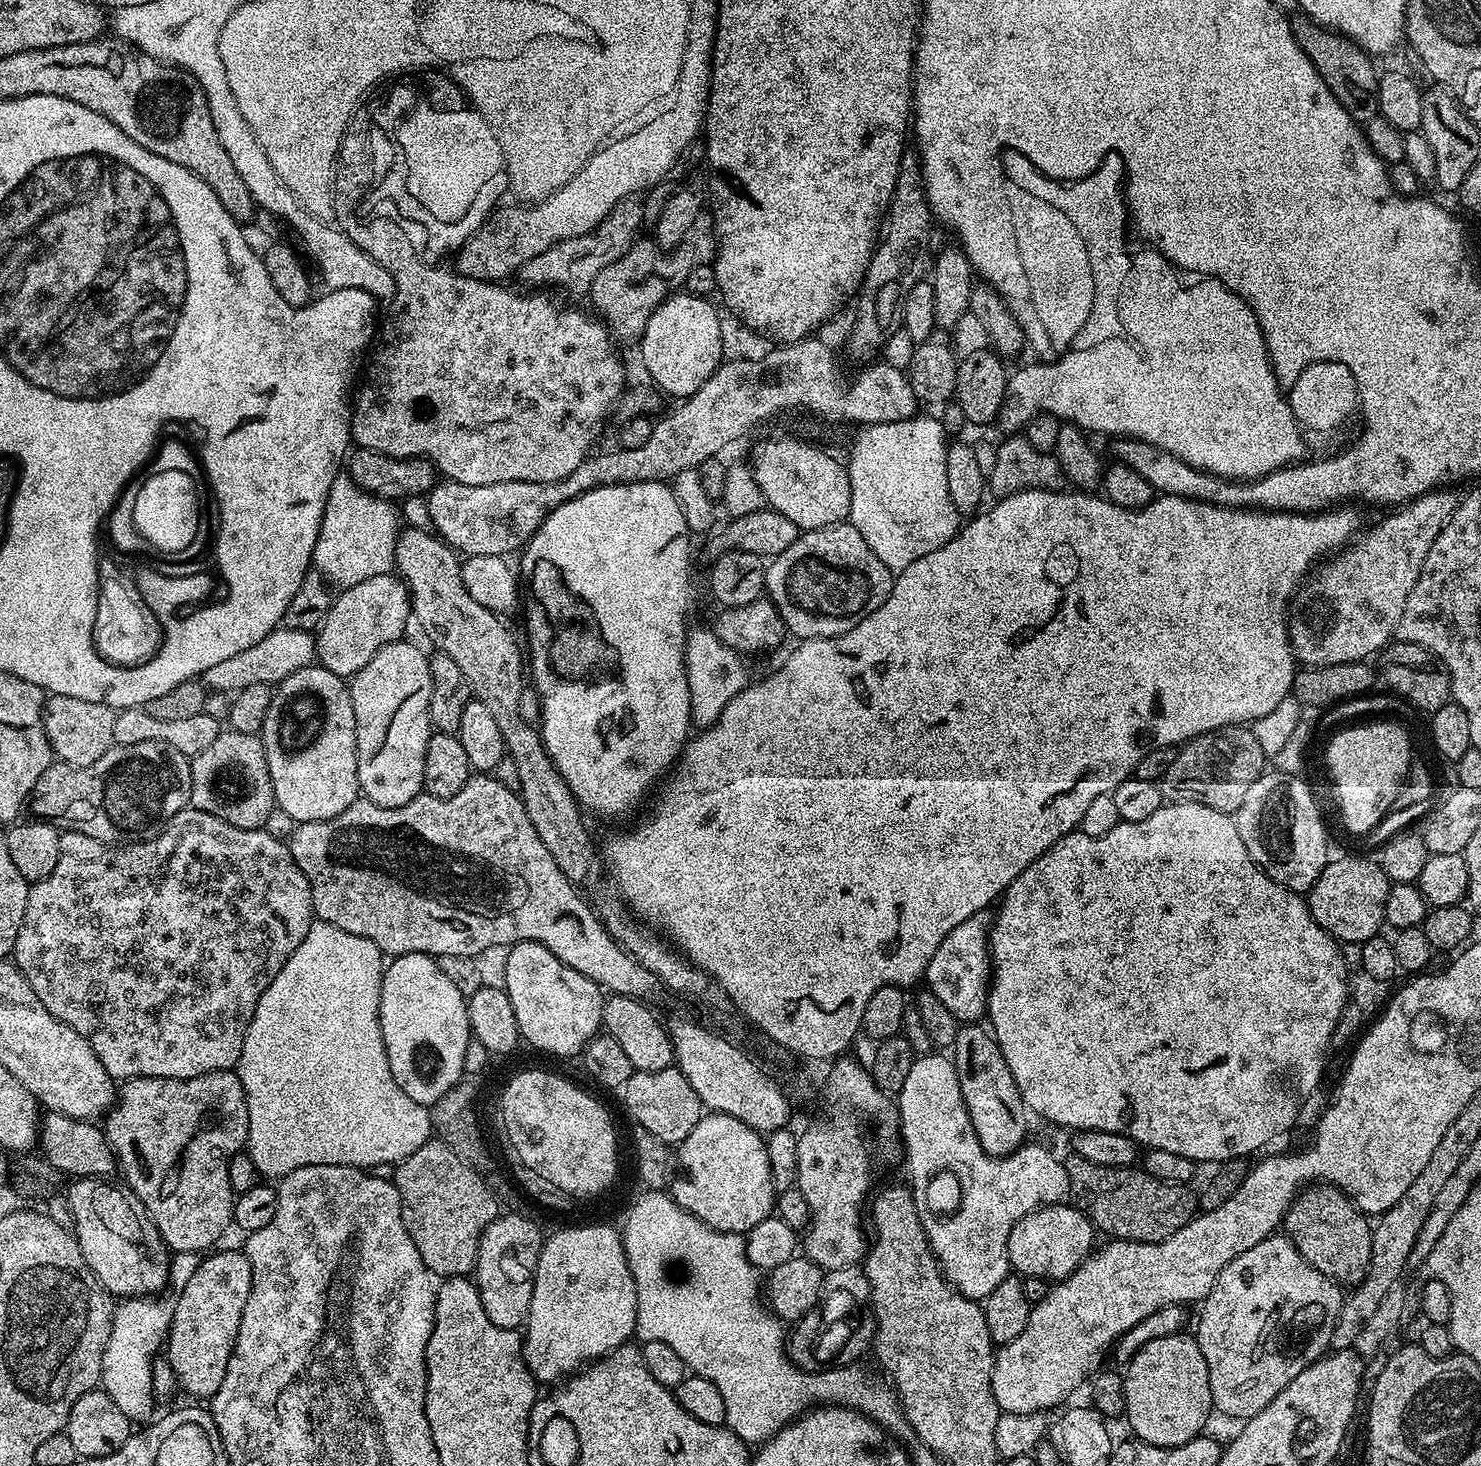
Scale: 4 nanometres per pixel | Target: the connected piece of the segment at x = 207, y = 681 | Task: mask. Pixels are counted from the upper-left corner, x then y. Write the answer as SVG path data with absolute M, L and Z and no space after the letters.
M277 626L262 642L254 642L247 650L242 650L215 666L210 666L202 677L202 683L209 692L235 694L246 690L246 686L259 684L280 684L287 676L309 667L316 660L316 637L312 632Z

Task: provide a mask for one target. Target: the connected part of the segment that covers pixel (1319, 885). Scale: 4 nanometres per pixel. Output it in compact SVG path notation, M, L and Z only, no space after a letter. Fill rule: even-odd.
M1340 856L1329 859L1318 882L1307 893L1306 903L1318 926L1325 928L1333 940L1359 946L1385 927L1384 907L1389 881L1375 859ZM1345 940L1345 941L1344 941Z

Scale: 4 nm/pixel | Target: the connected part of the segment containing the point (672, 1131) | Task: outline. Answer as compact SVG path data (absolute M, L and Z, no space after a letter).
M675 1066L653 1072L633 1071L630 1079L624 1083L622 1095L624 1108L637 1120L635 1123L669 1146L681 1144L686 1134L698 1126L702 1115L702 1105L698 1094L694 1094L694 1086L686 1082L680 1069Z

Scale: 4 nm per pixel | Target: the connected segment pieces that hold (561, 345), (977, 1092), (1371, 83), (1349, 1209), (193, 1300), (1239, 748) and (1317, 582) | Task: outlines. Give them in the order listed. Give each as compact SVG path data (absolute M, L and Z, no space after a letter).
M436 265L434 267L420 268L420 274L414 270L408 272L408 282L406 288L402 288L402 266L396 268L400 270L400 282L395 282L395 294L392 296L389 303L389 310L386 318L381 321L380 329L375 339L373 348L368 356L367 364L364 368L362 376L362 383L359 385L358 391L354 396L354 407L352 410L352 440L361 448L369 448L375 452L381 452L384 456L393 456L394 458L414 458L415 456L423 456L425 460L435 466L437 473L441 477L453 480L459 484L466 486L490 486L494 482L558 482L562 478L566 478L570 474L574 474L574 470L578 470L578 466L582 466L582 462L588 459L590 453L593 451L592 443L596 440L596 435L600 432L600 427L604 424L604 419L607 418L611 412L617 407L618 401L623 397L626 391L626 383L624 384L624 364L620 361L620 356L616 353L617 345L614 343L614 337L608 330L607 324L601 322L599 319L593 318L578 311L578 310L562 310L558 305L548 296L546 292L529 292L524 294L512 288L509 285L497 282L486 281L474 278L466 278L453 269L446 269L445 266Z
M961 1023L957 1027L956 1037L950 1049L950 1059L956 1066L958 1084L962 1086L962 1096L966 1102L974 1132L978 1134L978 1142L982 1142L982 1150L986 1150L990 1156L1008 1156L1016 1151L1025 1143L1024 1135L1028 1132L1030 1113L1024 1107L1024 1099L1014 1082L1014 1074L1010 1074L1010 1066L1006 1066L1006 1058L1002 1058L1002 1050L998 1046L996 1037L983 1023Z
M1297 11L1295 15L1291 17L1294 38L1306 54L1306 58L1314 62L1314 70L1322 74L1322 82L1330 86L1336 101L1358 122L1377 116L1380 111L1378 106L1380 76L1372 65L1375 64L1373 57L1362 51L1349 36L1334 32L1331 28L1323 28L1302 11Z
M1325 1184L1309 1187L1288 1208L1282 1226L1304 1260L1337 1284L1353 1288L1366 1279L1373 1227L1367 1215L1344 1192Z
M220 1251L205 1255L194 1274L190 1274L190 1282L179 1289L166 1341L168 1364L177 1382L190 1395L204 1398L211 1398L222 1386L222 1378L226 1378L226 1366L238 1338L238 1326L242 1326L242 1310L246 1310L252 1285L250 1262L243 1251Z
M1229 726L1195 736L1177 751L1170 770L1159 780L1160 795L1177 804L1201 804L1229 814L1236 813L1246 793L1266 771L1266 757L1251 727Z
M1452 486L1438 488L1397 507L1393 516L1378 521L1368 533L1357 535L1301 583L1288 613L1288 639L1301 665L1321 668L1364 662L1388 647L1396 635L1398 618L1402 618L1402 610L1406 610L1406 598L1410 598L1410 590L1414 590L1414 582L1418 582L1418 574L1422 574L1422 562L1426 562L1426 554L1430 554L1430 546L1434 546L1434 538L1438 538L1442 526L1446 526L1461 502L1461 493L1454 489Z

